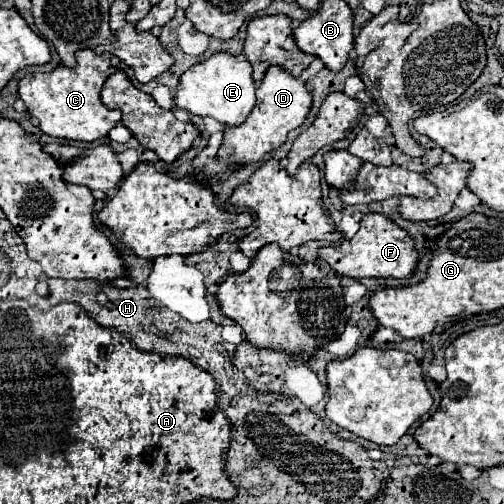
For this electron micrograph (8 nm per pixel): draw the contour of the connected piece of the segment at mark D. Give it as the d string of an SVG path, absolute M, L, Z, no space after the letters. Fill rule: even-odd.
M271 66L265 72L265 78L259 82L257 88L257 104L249 118L241 126L225 126L223 130L223 144L215 160L227 162L229 166L249 166L261 162L269 152L277 150L291 130L301 126L307 112L311 108L311 94L299 78L289 76L283 68Z

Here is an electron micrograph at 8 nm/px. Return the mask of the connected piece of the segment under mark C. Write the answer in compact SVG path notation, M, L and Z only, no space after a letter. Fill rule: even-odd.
M85 48L75 54L75 60L75 68L61 64L51 72L23 76L19 80L19 98L25 102L29 114L39 122L41 132L65 140L93 142L101 136L107 136L107 132L121 120L121 112L103 106L99 98L103 82L109 76L111 56L107 52L95 54L93 50Z

